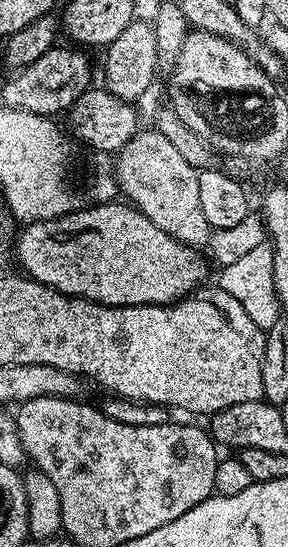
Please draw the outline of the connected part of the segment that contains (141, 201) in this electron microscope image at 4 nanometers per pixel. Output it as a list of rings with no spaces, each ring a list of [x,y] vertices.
[[[148,127],[145,133],[144,130],[137,131],[120,148],[120,152],[115,154],[114,161],[116,161],[116,169],[114,168],[116,183],[119,192],[128,196],[125,197],[127,204],[142,215],[146,215],[146,219],[150,219],[154,227],[166,231],[166,235],[170,235],[175,241],[193,247],[207,246],[210,226],[206,214],[202,211],[202,198],[198,191],[200,173],[193,165],[186,163],[186,159],[182,159],[182,154],[172,146],[170,139],[166,139],[166,135],[162,135],[154,127]]]

